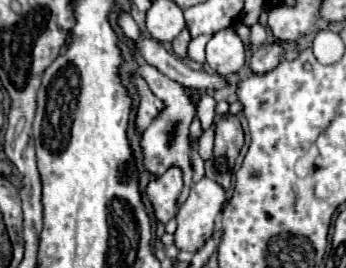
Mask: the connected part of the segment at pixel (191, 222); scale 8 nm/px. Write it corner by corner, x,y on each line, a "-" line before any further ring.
206,178
196,182
190,188
190,196
186,198
186,202
180,206
180,210
176,214
178,228
174,232
174,246
180,252
198,252
206,244
206,240
212,236
216,216
220,214
224,202
226,202
226,196
224,196
222,188
218,188
218,184
214,184
212,180
206,180

